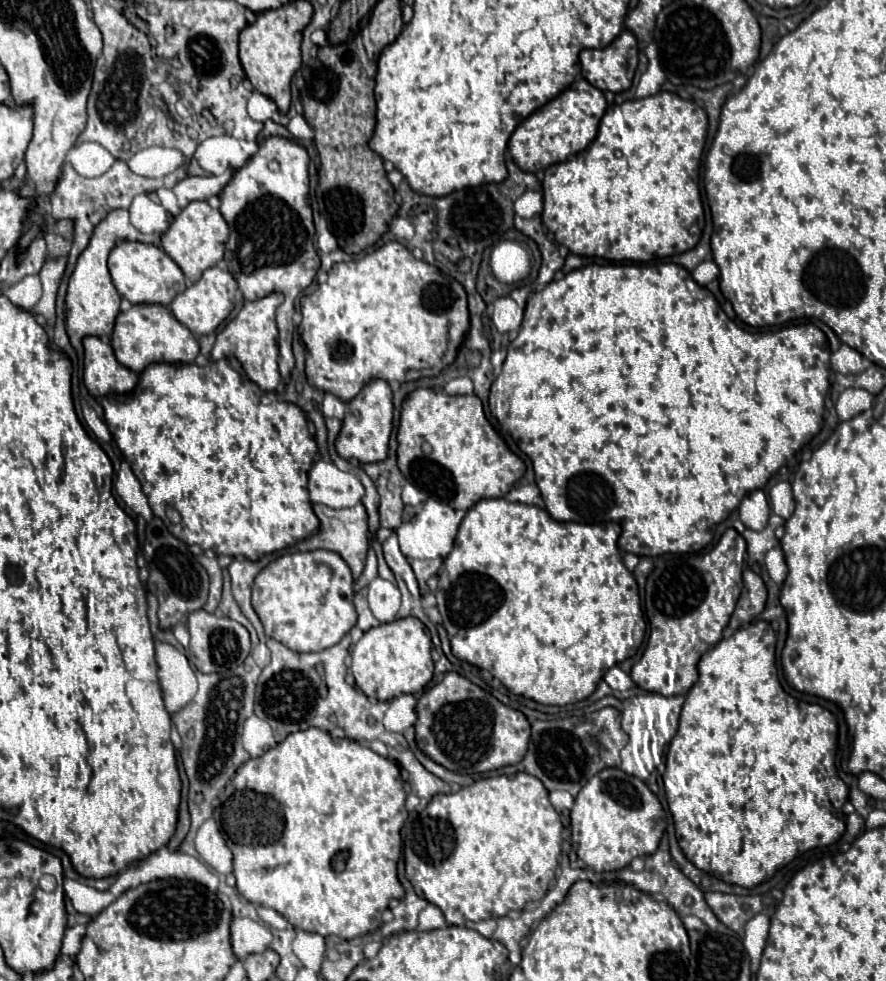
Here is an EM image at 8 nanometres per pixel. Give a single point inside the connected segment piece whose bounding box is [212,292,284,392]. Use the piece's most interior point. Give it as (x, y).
(251, 337)

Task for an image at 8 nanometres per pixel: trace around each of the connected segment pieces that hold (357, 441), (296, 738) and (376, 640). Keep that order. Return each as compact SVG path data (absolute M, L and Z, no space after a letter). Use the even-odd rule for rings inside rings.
M376 378L372 382L368 382L356 398L352 398L350 402L344 404L348 410L346 410L346 416L342 420L342 428L340 428L340 434L336 438L336 452L350 460L358 460L358 462L378 462L382 458L386 458L386 452L388 452L388 438L390 438L390 432L392 432L392 412L394 412L394 406L392 406L392 390L388 386L386 380L382 378Z
M308 728L308 730L288 734L286 740L280 742L276 748L268 750L260 758L250 758L248 762L244 762L238 768L236 776L232 778L232 786L234 786L234 794L220 806L220 822L222 822L226 846L234 854L236 888L240 896L244 896L248 902L274 908L298 930L310 930L322 936L336 934L344 940L352 940L356 936L366 934L368 930L376 930L382 924L382 912L388 908L388 904L404 896L404 888L396 878L396 864L400 858L400 844L402 844L400 828L404 826L404 820L408 818L408 810L404 806L404 800L406 800L404 780L400 776L398 764L392 758L378 756L376 752L372 752L370 748L354 740L348 740L348 738L338 740L338 738L332 738L324 730Z
M400 618L388 624L380 624L364 632L364 636L350 646L352 674L356 686L368 696L378 700L392 700L398 694L414 694L426 688L432 678L434 662L430 656L432 642L418 618Z

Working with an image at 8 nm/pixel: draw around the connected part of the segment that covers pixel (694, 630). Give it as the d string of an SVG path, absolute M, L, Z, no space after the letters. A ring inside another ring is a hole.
M728 528L718 544L704 554L664 554L654 558L654 570L646 582L644 610L650 622L650 638L642 658L632 666L632 680L648 692L662 696L686 696L698 680L698 658L722 640L722 632L742 592L744 538Z

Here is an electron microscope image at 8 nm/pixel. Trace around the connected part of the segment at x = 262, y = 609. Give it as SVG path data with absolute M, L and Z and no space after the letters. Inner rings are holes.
M288 552L258 572L252 586L252 606L268 636L298 652L318 652L338 644L356 624L352 586L350 568L338 552Z

